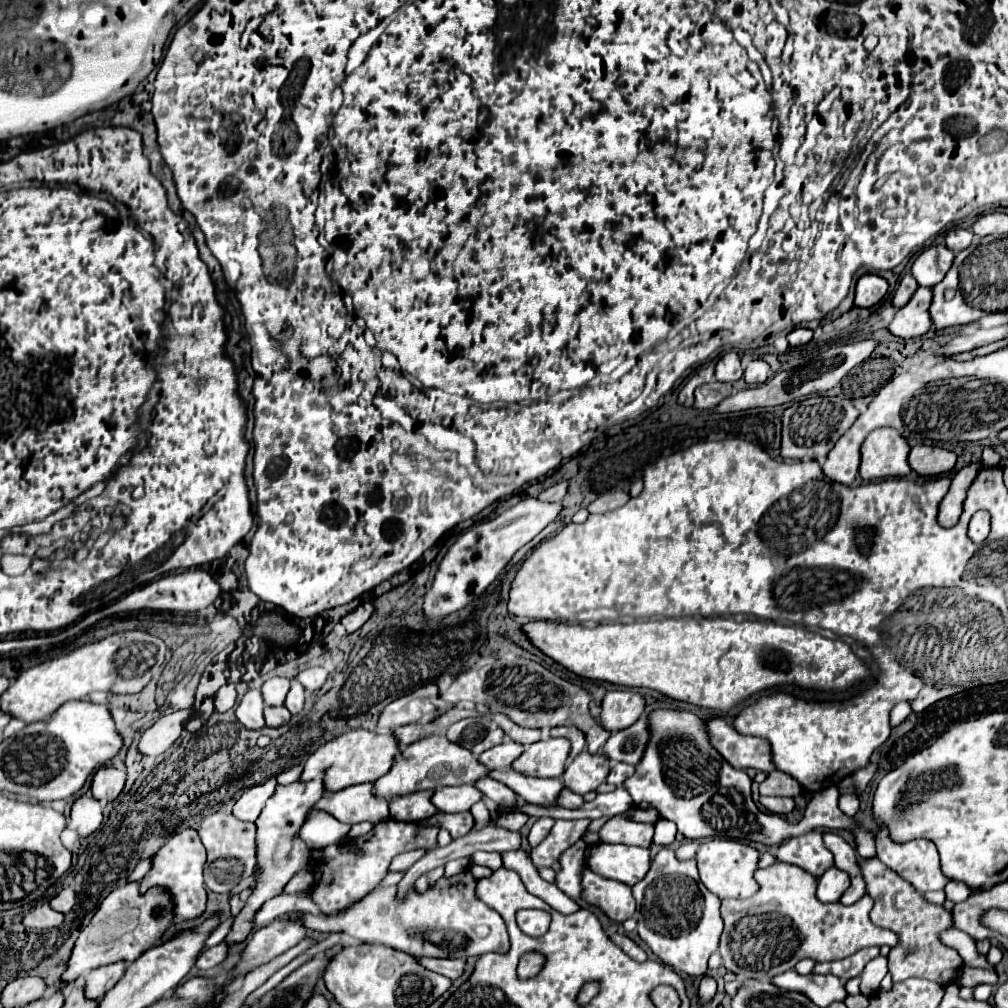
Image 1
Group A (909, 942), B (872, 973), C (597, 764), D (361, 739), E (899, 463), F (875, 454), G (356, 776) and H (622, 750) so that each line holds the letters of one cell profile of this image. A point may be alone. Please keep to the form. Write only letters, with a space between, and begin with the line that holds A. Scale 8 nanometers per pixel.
A
B
C
D G
E F
H

